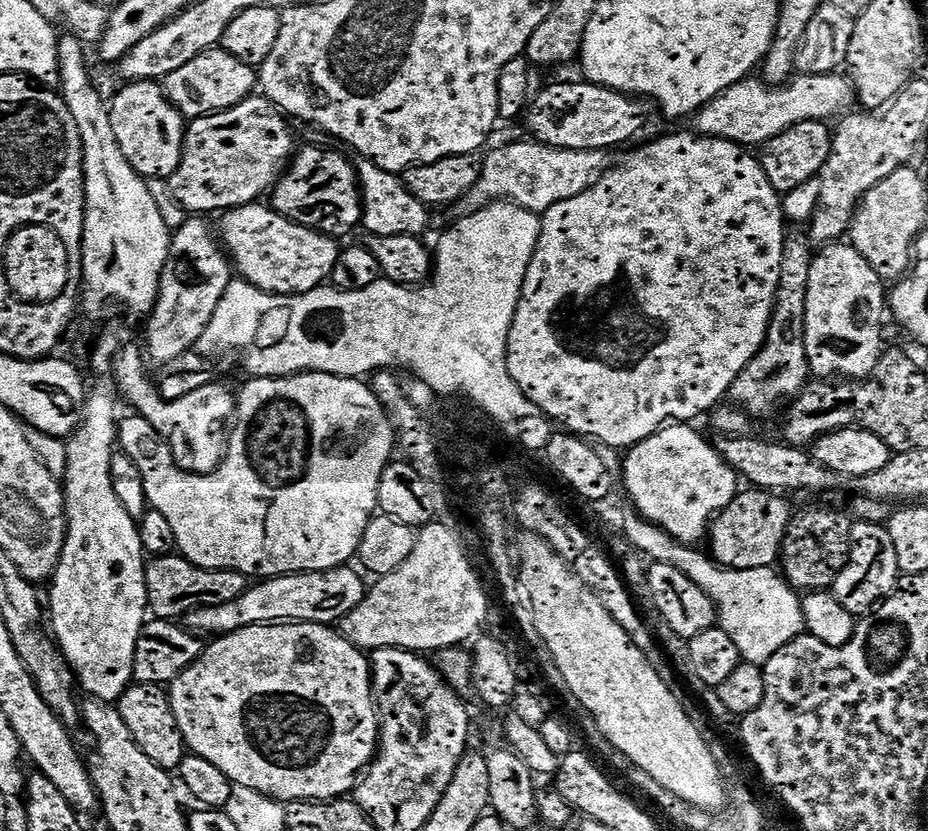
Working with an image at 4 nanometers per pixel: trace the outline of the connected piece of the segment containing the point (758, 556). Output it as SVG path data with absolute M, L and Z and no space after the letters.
M748 488L737 493L736 498L712 522L708 532L710 554L719 566L730 570L771 568L779 561L781 543L784 541L792 517L792 509L785 497L765 489Z

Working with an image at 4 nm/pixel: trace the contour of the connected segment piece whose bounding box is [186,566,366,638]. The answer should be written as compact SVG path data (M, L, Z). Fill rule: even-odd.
M352 566L331 568L325 572L294 572L291 576L273 576L253 583L247 592L226 606L210 606L190 612L186 624L204 638L219 638L239 628L255 624L335 625L354 611L366 595L365 577Z

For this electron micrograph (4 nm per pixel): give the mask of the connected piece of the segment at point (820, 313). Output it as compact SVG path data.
M848 242L821 247L810 266L810 282L806 290L804 333L811 375L816 378L847 378L852 382L871 376L882 355L880 335L884 332L884 316L886 320L886 284L878 274L874 274L870 262L866 262L866 258L862 258L862 254L858 254L858 250Z

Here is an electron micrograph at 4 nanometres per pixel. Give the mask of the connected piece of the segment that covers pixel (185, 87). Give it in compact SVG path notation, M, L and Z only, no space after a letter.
M217 46L198 54L193 61L181 66L162 80L169 102L185 116L195 118L230 110L252 96L258 88L258 72L253 65L234 58Z

